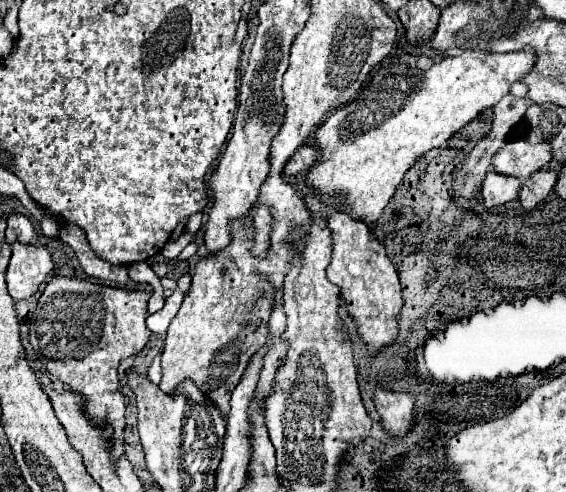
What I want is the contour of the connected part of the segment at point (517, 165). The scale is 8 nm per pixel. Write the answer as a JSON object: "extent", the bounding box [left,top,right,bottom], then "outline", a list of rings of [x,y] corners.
{"extent":[492,140,550,180],"outline":[[[526,140],[506,144],[492,156],[492,168],[498,174],[514,176],[518,180],[528,180],[534,172],[550,162],[550,142],[530,144]]]}

